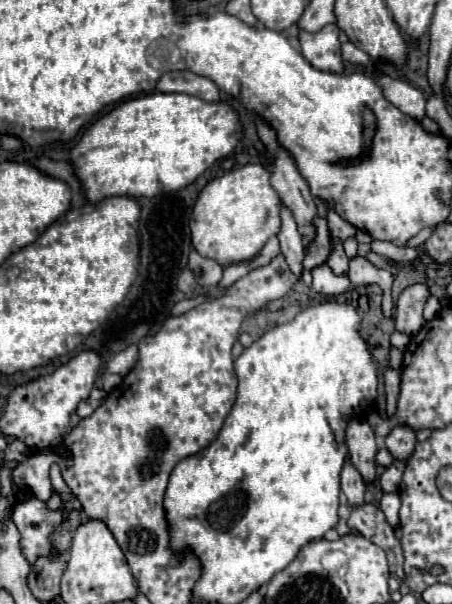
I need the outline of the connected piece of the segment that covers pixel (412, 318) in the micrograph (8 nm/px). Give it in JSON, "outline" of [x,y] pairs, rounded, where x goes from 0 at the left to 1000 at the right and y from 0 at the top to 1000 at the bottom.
{"outline":[[[934,469],[903,475],[881,492],[881,502],[876,502],[876,548],[881,551],[912,558],[934,545],[938,538],[934,515],[947,492],[951,492],[947,472],[934,472]]]}

